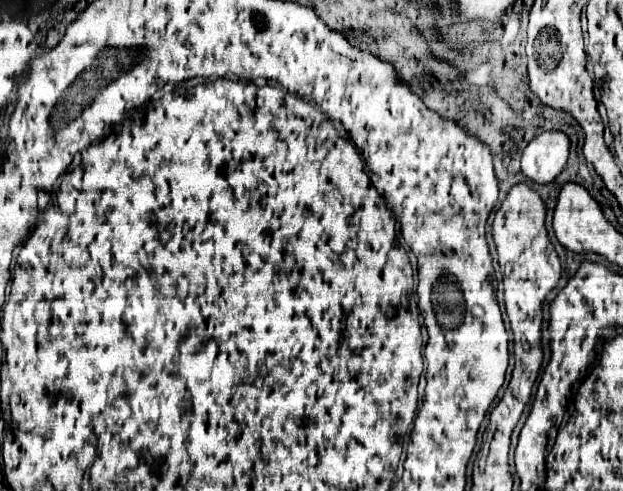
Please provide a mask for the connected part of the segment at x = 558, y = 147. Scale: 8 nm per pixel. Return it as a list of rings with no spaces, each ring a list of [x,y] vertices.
[[[543,131],[523,151],[521,169],[535,183],[553,183],[569,161],[569,137],[563,131]]]

